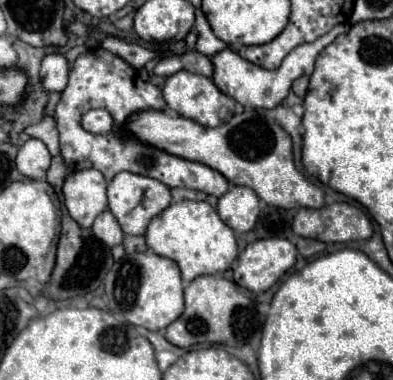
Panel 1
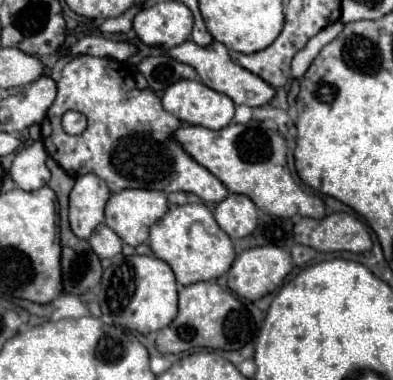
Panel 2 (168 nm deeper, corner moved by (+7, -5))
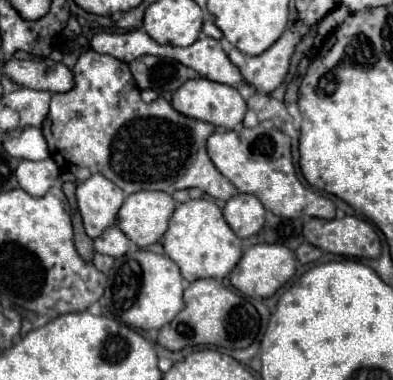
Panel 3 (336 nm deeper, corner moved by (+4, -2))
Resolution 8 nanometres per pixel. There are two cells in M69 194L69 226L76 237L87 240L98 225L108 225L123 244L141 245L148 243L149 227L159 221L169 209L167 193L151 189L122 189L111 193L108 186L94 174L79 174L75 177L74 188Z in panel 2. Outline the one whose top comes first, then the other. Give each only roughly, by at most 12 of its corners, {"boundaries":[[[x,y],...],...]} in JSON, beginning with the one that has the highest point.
{"boundaries":[[[79,174],[69,194],[69,226],[87,240],[105,223],[111,192]],[[122,189],[106,203],[105,225],[123,244],[148,243],[168,210],[167,193]]]}

